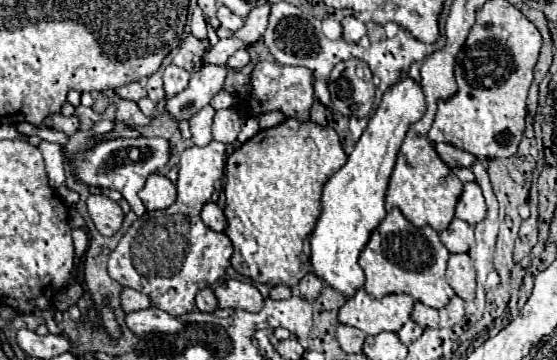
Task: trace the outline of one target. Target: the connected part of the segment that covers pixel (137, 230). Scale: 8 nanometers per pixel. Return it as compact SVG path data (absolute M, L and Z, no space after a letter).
M212 141L206 147L186 149L180 157L180 171L178 171L178 183L176 183L178 199L164 211L154 211L154 213L150 213L150 217L146 213L144 219L138 217L130 225L126 235L120 239L116 249L110 253L110 259L108 259L108 273L112 279L116 279L122 287L132 287L136 291L150 295L152 307L158 307L174 317L180 317L184 313L194 311L196 309L196 303L194 303L196 293L204 287L210 287L214 281L218 281L230 265L230 257L232 257L230 239L224 233L210 231L200 219L202 207L210 201L210 197L214 193L214 183L224 173L224 163L226 163L224 143Z

